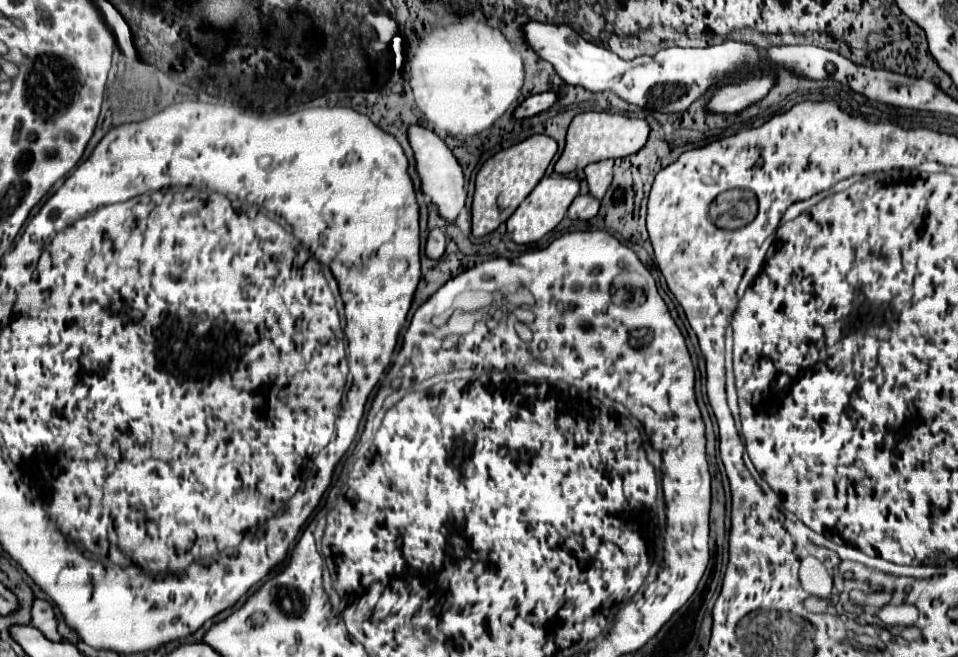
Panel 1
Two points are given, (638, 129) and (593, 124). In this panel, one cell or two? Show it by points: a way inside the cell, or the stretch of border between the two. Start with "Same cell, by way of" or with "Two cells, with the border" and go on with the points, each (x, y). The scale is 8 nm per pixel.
Same cell, by way of (613, 131)

